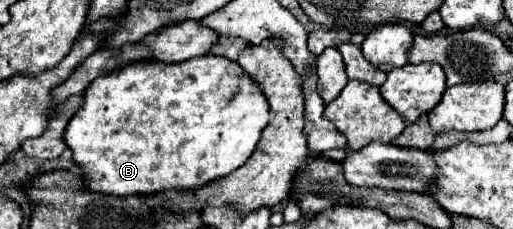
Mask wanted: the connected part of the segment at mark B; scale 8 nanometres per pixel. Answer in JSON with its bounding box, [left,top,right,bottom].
[63,54,267,196]

